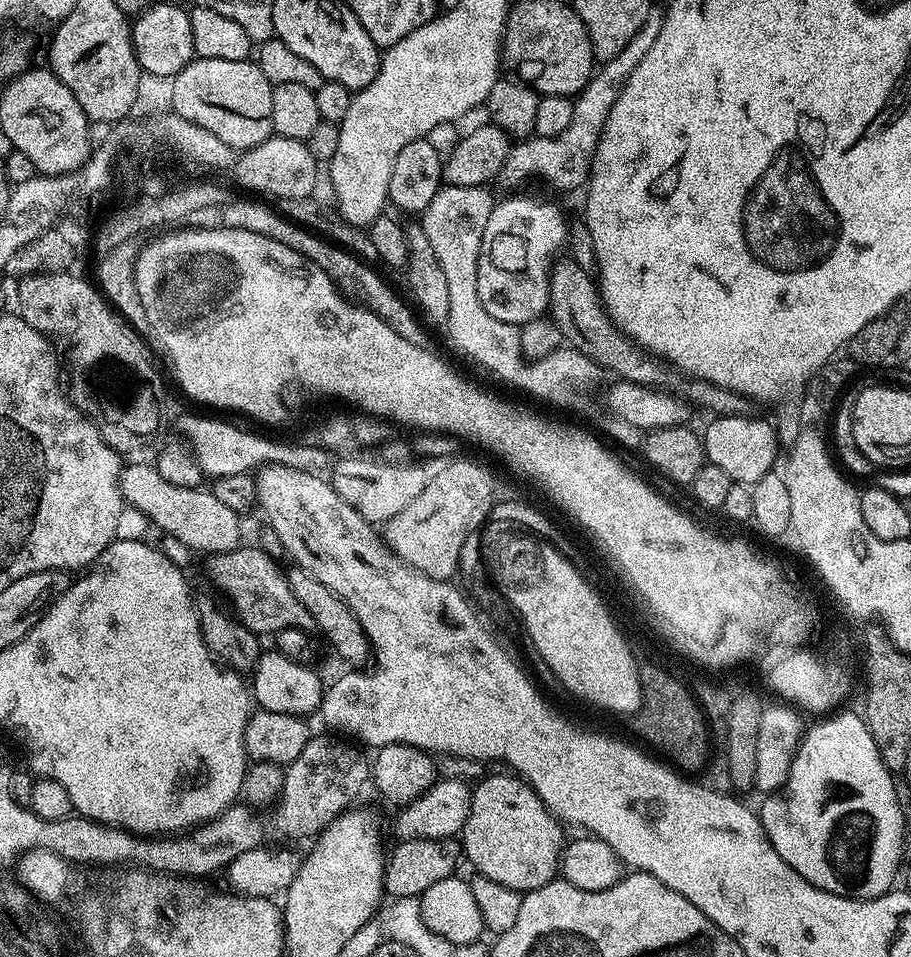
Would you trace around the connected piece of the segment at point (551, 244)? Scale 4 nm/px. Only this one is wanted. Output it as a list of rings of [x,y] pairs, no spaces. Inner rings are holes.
[[[512,196],[501,204],[493,203],[478,254],[478,298],[482,298],[482,306],[507,324],[523,326],[541,319],[550,308],[548,284],[556,251],[563,244],[565,247],[569,236],[570,224],[564,221],[563,210],[548,200]]]

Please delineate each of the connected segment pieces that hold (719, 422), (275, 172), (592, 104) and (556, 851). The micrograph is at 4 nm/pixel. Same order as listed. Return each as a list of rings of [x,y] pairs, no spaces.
[[[753,414],[739,416],[716,416],[702,432],[704,454],[707,463],[719,466],[730,474],[733,484],[753,485],[762,474],[773,471],[778,449],[778,432],[768,420],[759,420]]]
[[[273,134],[258,146],[247,149],[238,164],[240,184],[252,191],[249,193],[265,192],[268,196],[276,196],[277,201],[286,198],[309,198],[315,193],[312,191],[316,188],[318,161],[313,158],[311,150],[303,140]]]
[[[656,6],[649,7],[646,22],[626,42],[626,50],[614,58],[603,61],[593,71],[591,82],[582,89],[579,96],[572,100],[574,106],[574,118],[562,134],[554,138],[542,138],[533,135],[531,138],[521,139],[513,143],[512,150],[504,163],[502,180],[508,184],[520,184],[531,176],[541,176],[550,184],[558,188],[580,188],[583,189],[588,183],[588,177],[592,174],[592,163],[598,150],[598,142],[604,133],[606,118],[610,118],[610,110],[618,98],[618,94],[626,86],[630,74],[634,74],[634,66],[650,54],[650,46],[654,46],[654,38],[658,38],[658,30],[662,30],[664,12],[656,9]]]
[[[512,774],[507,775],[508,776],[488,776],[480,785],[475,785],[475,787],[471,789],[469,816],[465,819],[462,831],[462,852],[466,860],[468,856],[469,862],[476,867],[475,871],[479,873],[479,875],[485,876],[486,878],[494,878],[494,882],[502,882],[502,886],[510,886],[515,892],[523,894],[525,892],[532,892],[535,888],[546,886],[551,880],[557,879],[560,866],[560,849],[563,848],[566,843],[566,835],[564,836],[563,830],[565,831],[565,829],[562,827],[561,821],[557,820],[556,817],[548,811],[548,807],[538,798],[536,791],[534,791],[529,784],[524,783],[523,779],[517,778]]]

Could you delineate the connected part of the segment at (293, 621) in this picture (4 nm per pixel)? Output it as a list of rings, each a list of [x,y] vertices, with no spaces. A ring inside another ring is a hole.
[[[241,546],[229,552],[215,553],[209,560],[212,560],[208,568],[212,571],[213,582],[228,595],[229,602],[236,607],[235,619],[243,627],[261,638],[267,637],[267,632],[277,634],[284,628],[315,629],[316,623],[314,618],[310,618],[310,610],[294,598],[285,569],[280,569],[262,549]]]

